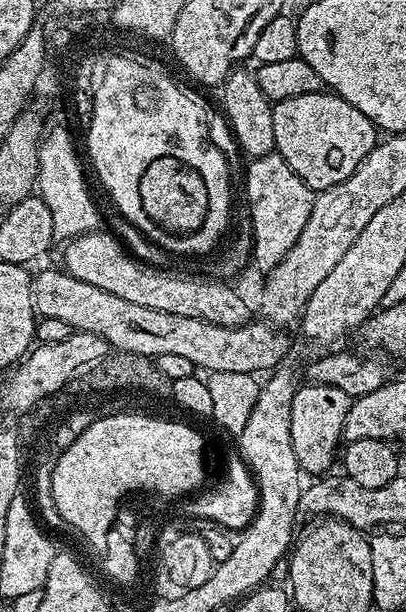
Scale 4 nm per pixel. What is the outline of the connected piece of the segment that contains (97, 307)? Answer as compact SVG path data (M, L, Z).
M63 269L44 270L32 280L32 305L36 307L40 318L62 320L70 324L72 331L94 332L94 336L102 336L113 351L121 354L141 354L155 359L158 356L177 355L190 360L190 364L200 372L242 372L259 375L259 370L271 372L285 361L288 354L288 338L280 328L273 328L263 321L252 320L247 326L222 328L218 324L210 324L206 320L194 320L190 316L178 316L174 312L158 312L158 308L146 308L142 304L130 304L130 300L122 300L122 296L114 296L114 292L106 292L102 288L94 288L94 284L86 284L86 280L78 280L64 273Z

